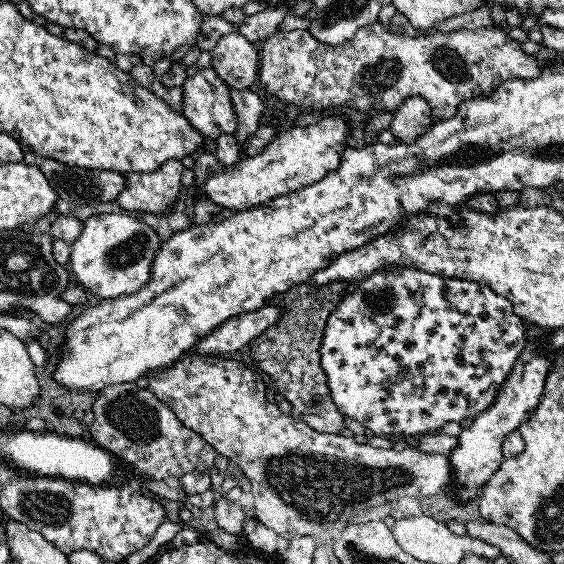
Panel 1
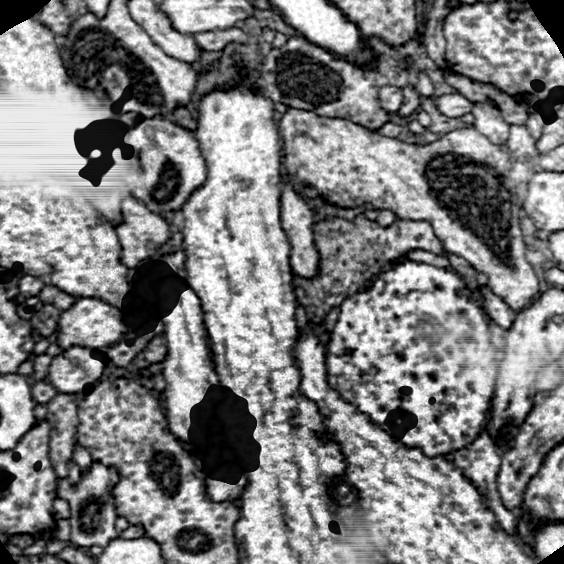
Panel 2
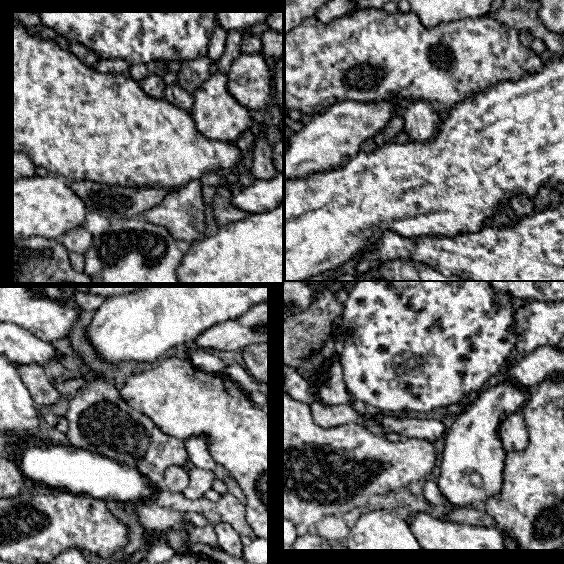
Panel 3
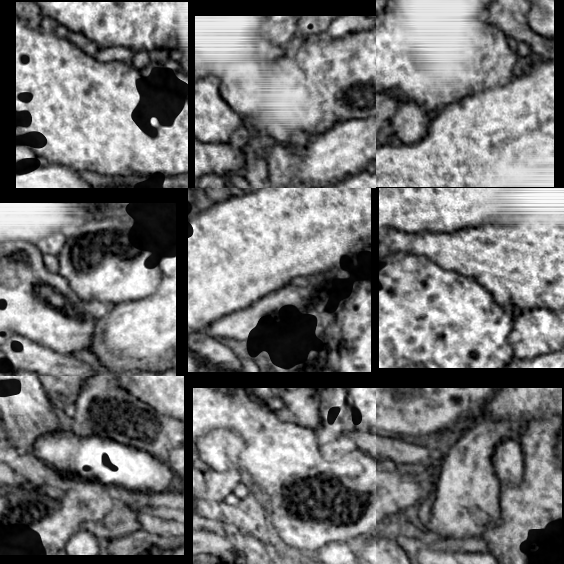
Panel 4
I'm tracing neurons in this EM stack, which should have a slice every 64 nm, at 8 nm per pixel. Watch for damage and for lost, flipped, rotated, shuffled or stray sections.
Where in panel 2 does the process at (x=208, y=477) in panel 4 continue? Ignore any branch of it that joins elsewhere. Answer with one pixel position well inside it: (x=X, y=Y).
(x=412, y=98)

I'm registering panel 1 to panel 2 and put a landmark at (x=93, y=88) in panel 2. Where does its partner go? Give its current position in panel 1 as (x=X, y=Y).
(x=15, y=240)

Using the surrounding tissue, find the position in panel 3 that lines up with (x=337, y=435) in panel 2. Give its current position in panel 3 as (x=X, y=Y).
(x=443, y=237)

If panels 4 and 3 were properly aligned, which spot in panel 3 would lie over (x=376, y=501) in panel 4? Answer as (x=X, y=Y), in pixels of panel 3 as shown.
(x=379, y=475)

